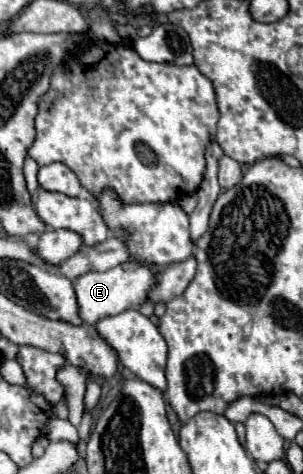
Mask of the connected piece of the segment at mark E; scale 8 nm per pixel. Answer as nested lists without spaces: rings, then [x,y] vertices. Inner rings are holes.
[[[124,262],[106,272],[88,272],[80,276],[74,284],[78,296],[78,310],[80,318],[88,324],[96,324],[100,318],[120,314],[128,308],[136,308],[150,298],[150,290],[156,286],[158,270],[148,264],[140,262]]]

